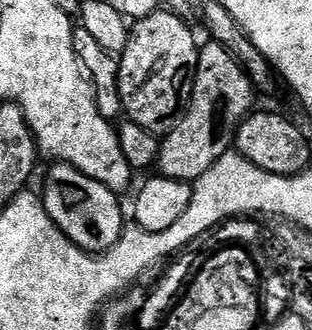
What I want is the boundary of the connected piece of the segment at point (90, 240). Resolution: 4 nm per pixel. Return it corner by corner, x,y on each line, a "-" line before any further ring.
53,163
48,166
49,174
45,177
45,193
43,192
43,200
45,209
49,213
49,218
55,225
61,228
61,232
80,247
86,253
100,255
107,253
109,248
113,246
118,239
121,238
121,231
127,224
127,217
121,214
121,205
118,194
112,193
103,183
99,183
95,179
91,179
87,175
80,173
75,167
70,165
62,165

